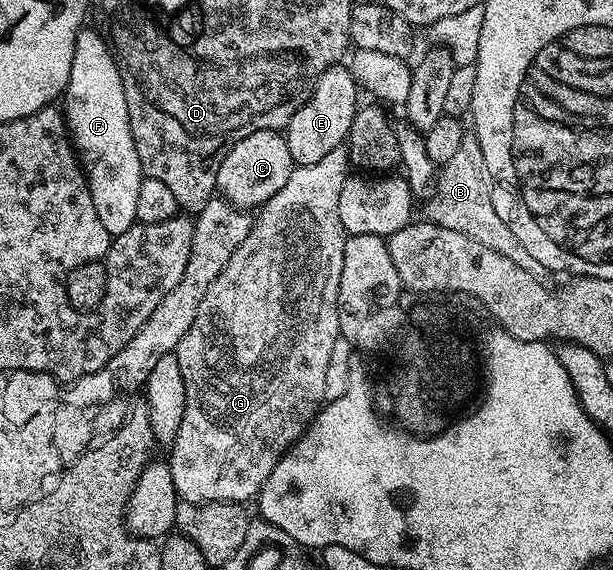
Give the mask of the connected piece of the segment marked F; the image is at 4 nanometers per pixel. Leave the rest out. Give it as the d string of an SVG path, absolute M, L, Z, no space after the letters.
M82 28L74 44L74 64L70 68L68 87L62 95L62 113L68 123L70 141L75 152L82 159L82 167L87 175L90 196L93 197L95 211L102 220L103 227L112 236L126 232L126 228L136 225L138 212L138 188L144 173L134 146L134 136L130 130L130 112L126 108L126 88L122 88L122 76L118 72L116 57L108 46L108 41L95 28Z

